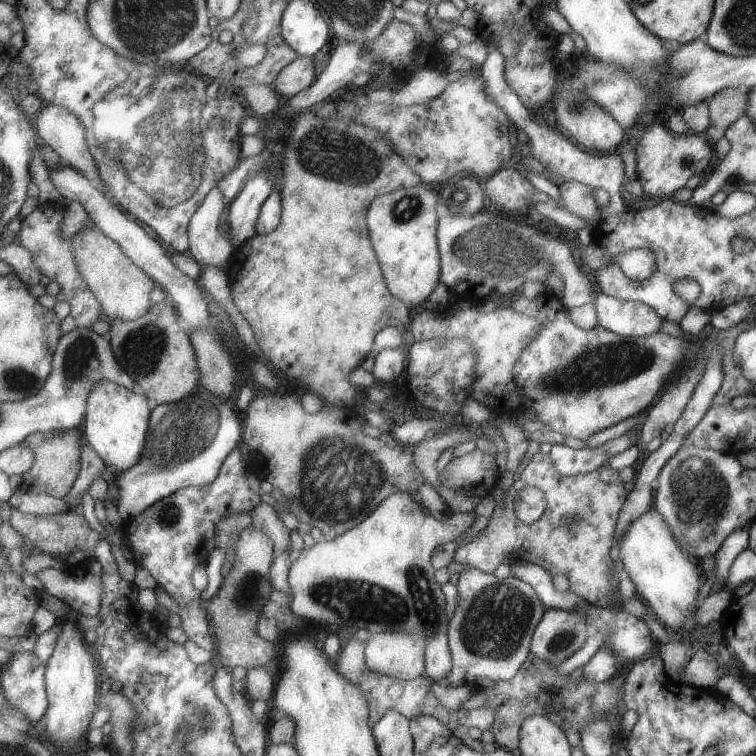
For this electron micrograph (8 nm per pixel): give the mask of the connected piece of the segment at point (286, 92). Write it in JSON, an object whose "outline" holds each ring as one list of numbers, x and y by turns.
{"outline":[[299,56,293,64,284,68,278,76,275,88,286,97,294,97,315,85,318,72,316,72,315,58,312,56]]}

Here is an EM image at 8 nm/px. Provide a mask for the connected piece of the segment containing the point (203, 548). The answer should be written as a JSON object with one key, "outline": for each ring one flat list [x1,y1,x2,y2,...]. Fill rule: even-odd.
{"outline":[[234,448,233,455,214,484,183,489,160,500,154,507,142,512,141,516,125,521,126,542,134,550,136,564,150,571,158,585,177,601,181,607,179,615,183,620,182,626,189,639,210,652,216,650,216,636,202,602,202,592,194,584,194,574,198,566,205,565,210,554,218,549,218,524,234,512,253,513,263,504,262,496,250,486,250,469,251,462,244,458,242,448]]}

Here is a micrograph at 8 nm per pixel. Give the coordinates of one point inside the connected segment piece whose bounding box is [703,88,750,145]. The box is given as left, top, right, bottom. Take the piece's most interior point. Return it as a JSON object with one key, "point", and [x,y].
{"point":[728,106]}

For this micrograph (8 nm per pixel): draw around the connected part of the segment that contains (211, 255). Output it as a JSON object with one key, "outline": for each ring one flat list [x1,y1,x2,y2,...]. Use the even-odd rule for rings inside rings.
{"outline":[[220,186,214,188,190,226,190,254,205,267,222,267,236,253,236,244,220,232,220,218,226,204,224,190]]}

